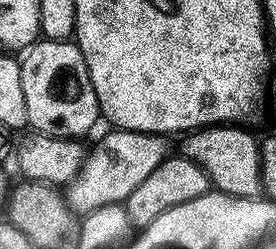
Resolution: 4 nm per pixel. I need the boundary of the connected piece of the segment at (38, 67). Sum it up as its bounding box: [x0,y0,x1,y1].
[21,38,101,138]

